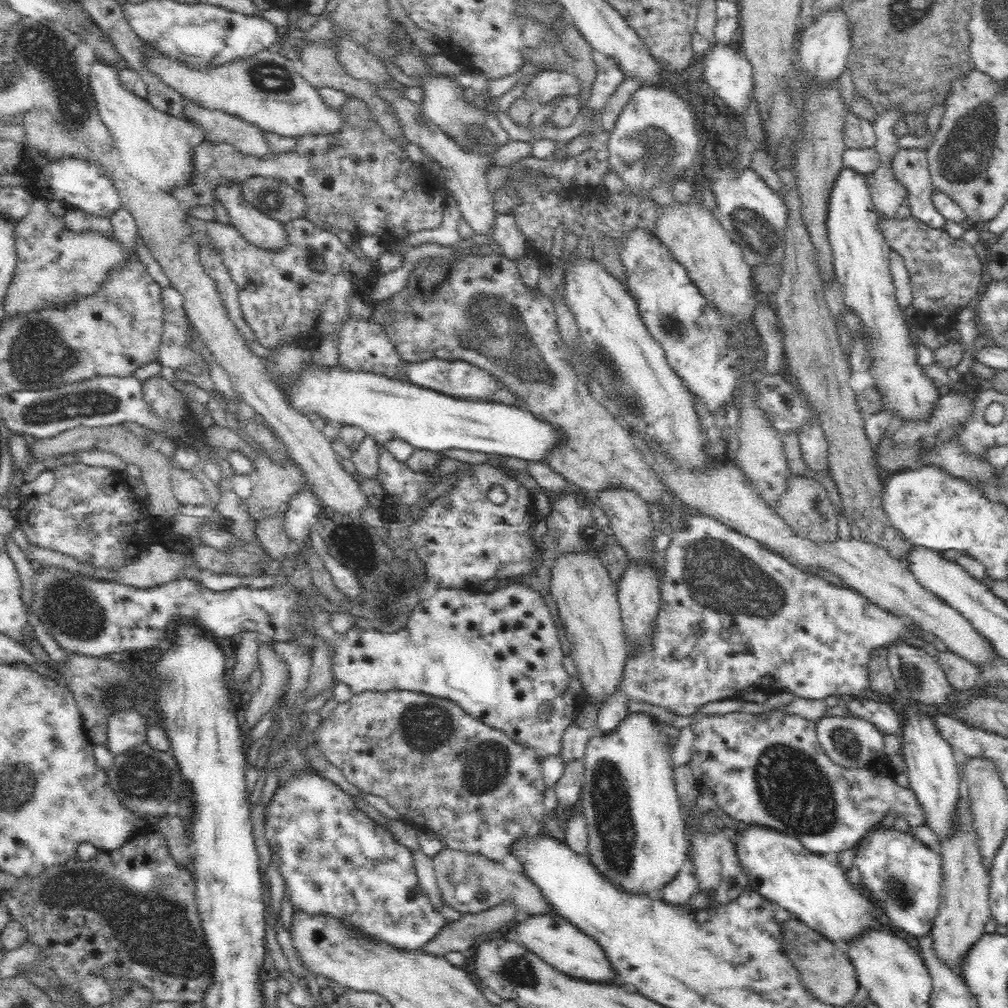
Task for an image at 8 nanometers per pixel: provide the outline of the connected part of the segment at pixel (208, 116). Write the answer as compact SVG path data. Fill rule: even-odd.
M185 99L183 107L186 118L208 127L208 131L212 133L210 141L228 141L229 144L238 146L247 154L268 154L268 147L266 147L266 142L262 140L261 131L255 126L250 126L221 112L197 108Z

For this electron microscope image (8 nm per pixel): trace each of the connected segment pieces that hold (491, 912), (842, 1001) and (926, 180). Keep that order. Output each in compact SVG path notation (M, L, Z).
M512 899L475 913L461 914L458 920L446 923L440 934L428 942L425 951L438 956L453 951L464 952L471 949L477 936L504 926L510 918L518 917L520 910Z
M795 916L782 924L784 941L787 945L787 954L791 956L796 968L802 973L804 983L824 1001L834 1005L844 1006L852 1001L859 988L857 974L845 954L842 945L834 942L830 937L820 933L810 925L802 922Z
M901 148L894 158L894 171L898 179L908 187L908 199L912 214L934 228L944 228L945 218L931 201L933 189L927 150Z

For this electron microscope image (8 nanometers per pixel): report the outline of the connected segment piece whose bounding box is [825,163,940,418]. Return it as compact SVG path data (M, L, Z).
M844 163L829 188L826 207L825 234L833 256L834 274L844 290L845 302L856 307L868 325L877 356L873 377L880 394L886 397L886 409L896 411L898 418L926 418L940 391L916 364L916 344L911 342L910 325L896 302L893 278L888 270L891 248L880 228L868 176Z

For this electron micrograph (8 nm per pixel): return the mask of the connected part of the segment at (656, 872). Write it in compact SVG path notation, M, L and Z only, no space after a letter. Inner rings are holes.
M628 711L608 734L594 733L582 758L585 762L585 781L580 798L589 823L589 856L617 886L637 894L655 895L664 884L674 880L690 848L684 840L687 828L678 802L674 747L670 743L671 733L666 728L652 713Z

